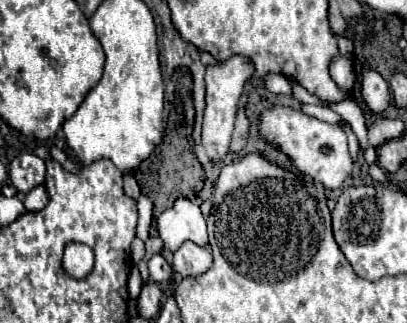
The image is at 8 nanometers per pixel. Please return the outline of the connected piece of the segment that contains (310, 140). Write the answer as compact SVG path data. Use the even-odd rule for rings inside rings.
M277 104L259 114L259 134L273 148L281 150L303 176L321 182L323 188L341 188L345 178L351 174L353 160L347 148L347 134L339 126L331 126L299 110Z

